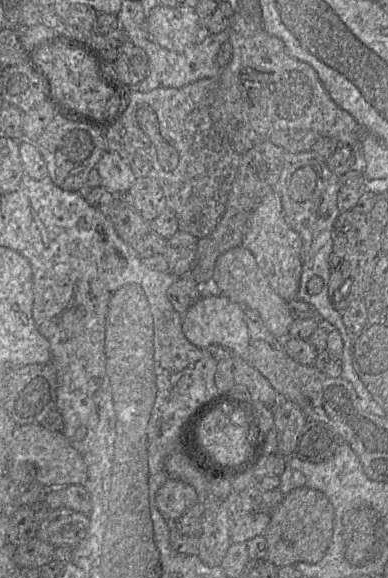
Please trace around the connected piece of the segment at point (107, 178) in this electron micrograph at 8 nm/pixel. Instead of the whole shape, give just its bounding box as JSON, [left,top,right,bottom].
[96,151,137,193]

